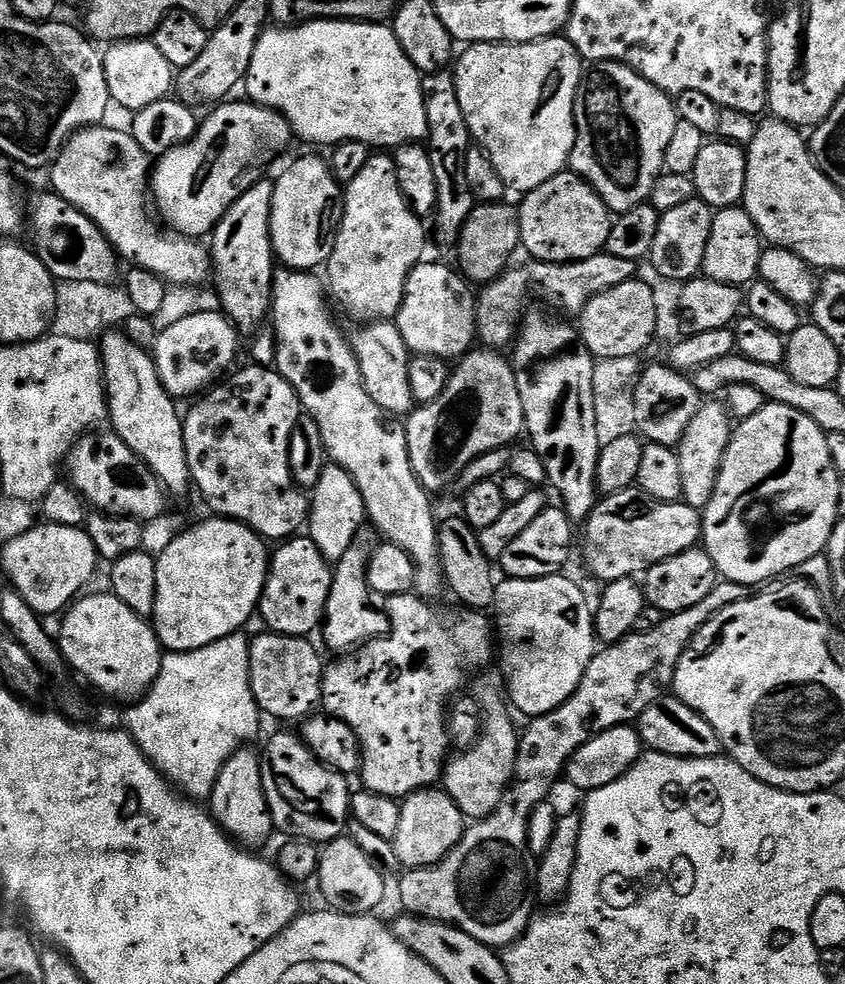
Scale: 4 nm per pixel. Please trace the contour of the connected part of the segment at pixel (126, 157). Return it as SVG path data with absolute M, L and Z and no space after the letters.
M93 126L81 128L72 133L64 144L64 149L56 155L50 165L52 172L51 191L58 193L63 200L70 202L82 214L86 214L106 234L117 257L121 261L129 260L129 265L150 270L161 276L172 286L190 284L200 286L209 279L212 272L212 257L209 249L204 248L199 239L173 234L171 231L159 232L152 221L150 211L150 157L138 142L134 142L131 131L109 126Z

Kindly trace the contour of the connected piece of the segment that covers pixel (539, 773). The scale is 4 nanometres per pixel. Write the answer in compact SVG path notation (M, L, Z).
M721 579L702 598L702 602L690 606L690 610L673 612L665 615L664 621L654 630L649 632L633 631L631 634L618 641L601 647L596 656L586 666L582 674L582 682L562 706L550 710L550 714L533 716L523 725L520 732L520 749L516 755L516 774L512 777L512 783L508 786L502 802L485 819L469 823L464 829L464 836L434 866L429 868L414 868L403 873L396 892L400 895L400 904L405 913L410 916L421 916L423 920L437 920L442 924L452 924L458 930L470 934L470 938L478 938L487 948L503 950L510 944L516 943L523 936L528 925L534 919L532 907L538 904L536 890L536 869L534 857L528 850L528 819L532 817L532 811L545 803L552 792L552 787L565 775L568 760L590 738L602 734L606 730L616 728L619 724L631 725L639 720L642 710L650 706L665 695L672 687L672 679L676 673L678 662L682 654L688 648L688 644L710 622L710 618L721 612L726 606L734 606L734 602L742 602L750 594L749 589L743 584L735 584L729 580Z

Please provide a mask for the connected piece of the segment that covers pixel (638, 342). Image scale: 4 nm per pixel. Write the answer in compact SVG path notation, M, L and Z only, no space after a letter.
M633 278L590 298L590 302L578 313L578 340L597 361L610 358L639 357L657 339L658 310L654 306L654 293L638 278Z

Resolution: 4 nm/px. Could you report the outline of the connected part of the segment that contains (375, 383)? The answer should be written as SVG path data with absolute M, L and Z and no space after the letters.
M378 320L361 328L364 328L361 332L351 333L350 343L360 367L362 382L366 386L366 394L370 394L376 405L389 416L407 417L416 404L416 399L410 390L410 353L402 334L395 323L387 320Z

